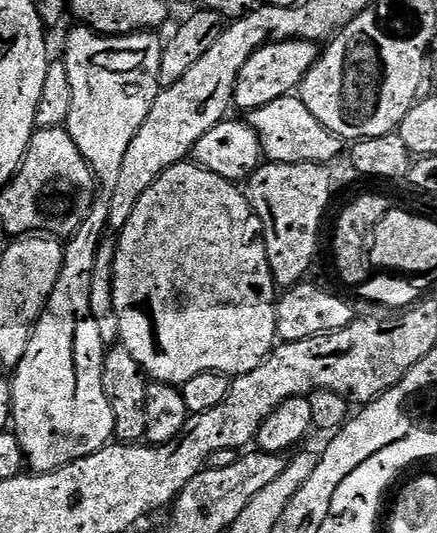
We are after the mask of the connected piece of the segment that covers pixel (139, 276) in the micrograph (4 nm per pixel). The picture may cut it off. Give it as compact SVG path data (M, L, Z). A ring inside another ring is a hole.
M185 160L177 166L171 166L138 200L128 223L119 231L120 238L116 242L116 259L112 265L112 295L114 296L114 312L118 316L120 329L119 341L130 348L130 356L138 360L149 379L169 384L182 384L190 380L190 376L198 376L202 372L215 372L235 376L254 372L262 360L266 360L277 345L276 337L276 304L278 287L276 278L270 268L270 260L264 243L264 226L260 223L252 205L248 203L248 195L235 182L228 182L222 176L214 176L214 172L204 170L200 166Z

